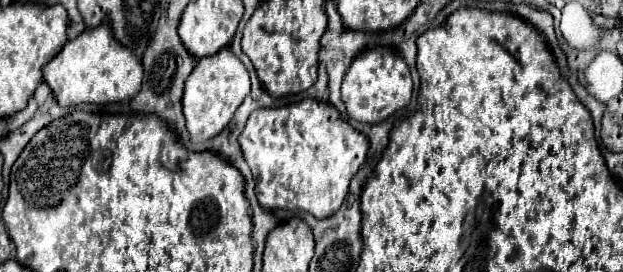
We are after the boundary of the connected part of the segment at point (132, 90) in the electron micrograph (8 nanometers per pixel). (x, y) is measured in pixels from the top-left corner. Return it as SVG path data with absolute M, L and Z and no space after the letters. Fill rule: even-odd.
M109 24L85 30L77 38L69 40L61 48L61 52L43 66L43 80L51 86L55 100L63 108L77 104L107 104L131 100L141 88L141 78L141 60L115 40Z

